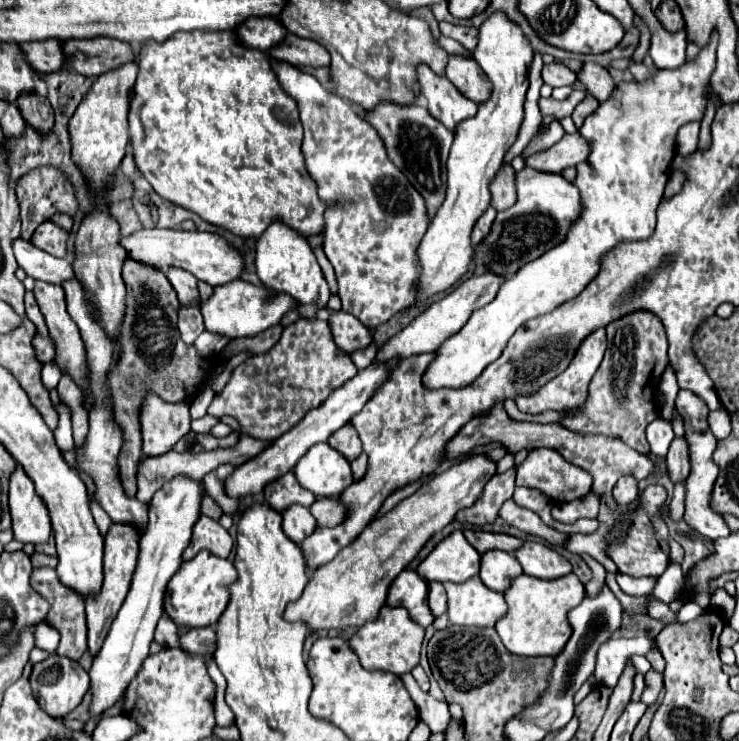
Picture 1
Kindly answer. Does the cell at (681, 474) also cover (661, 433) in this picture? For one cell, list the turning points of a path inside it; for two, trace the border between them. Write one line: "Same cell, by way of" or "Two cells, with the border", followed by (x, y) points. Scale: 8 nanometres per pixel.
Two cells, with the border (665, 457), (667, 456), (670, 444), (672, 443), (672, 440), (675, 437)

